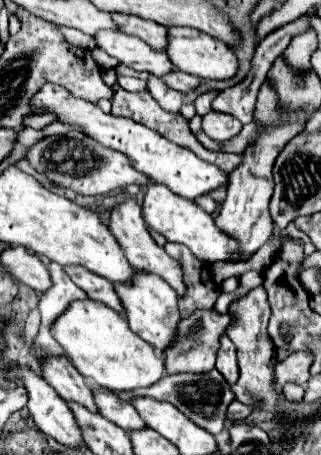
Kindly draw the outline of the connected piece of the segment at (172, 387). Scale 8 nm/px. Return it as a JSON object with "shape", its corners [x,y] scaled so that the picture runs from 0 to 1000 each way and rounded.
{"shape":[[[673,809],[654,813],[654,818],[636,818],[636,822],[598,822],[598,818],[523,822],[492,844],[480,844],[467,853],[430,853],[430,857],[411,857],[411,862],[355,862],[355,866],[374,879],[393,879],[393,884],[411,884],[430,870],[461,870],[461,875],[480,875],[480,879],[498,879],[498,884],[530,884],[579,919],[592,919],[604,932],[648,945],[654,954],[679,954],[679,949],[698,945],[704,897],[729,879],[729,866],[723,866],[710,840],[698,835],[698,826],[685,826],[685,818]]]}

